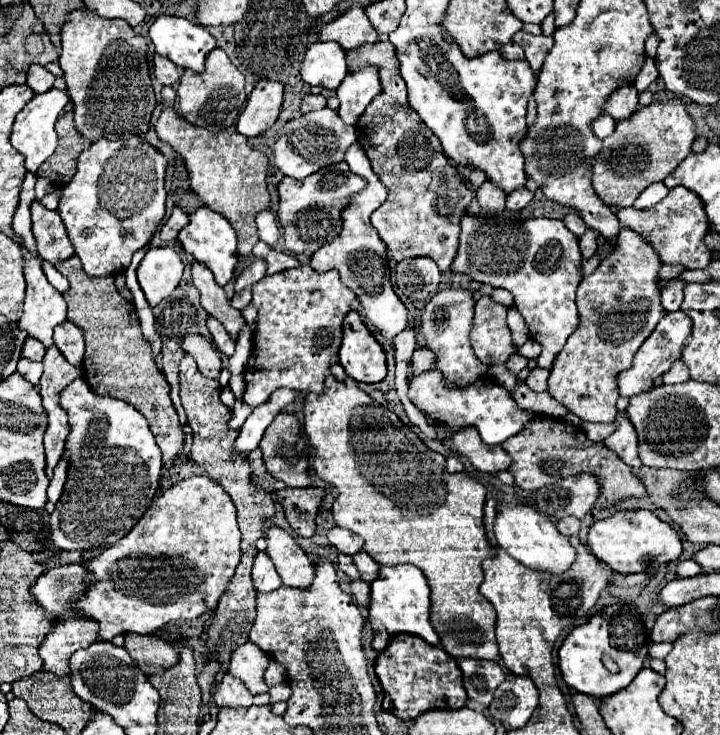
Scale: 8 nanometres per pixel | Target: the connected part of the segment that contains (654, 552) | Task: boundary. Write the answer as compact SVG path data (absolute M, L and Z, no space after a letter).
M620 511L590 527L588 547L612 571L630 575L644 573L650 563L670 563L682 555L682 541L676 529L660 521L652 511Z

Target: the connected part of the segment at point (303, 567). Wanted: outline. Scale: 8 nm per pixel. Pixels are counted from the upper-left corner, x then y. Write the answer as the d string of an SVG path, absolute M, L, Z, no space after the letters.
M272 527L266 531L268 557L272 559L282 583L296 589L308 589L314 577L314 563L310 555L286 531Z

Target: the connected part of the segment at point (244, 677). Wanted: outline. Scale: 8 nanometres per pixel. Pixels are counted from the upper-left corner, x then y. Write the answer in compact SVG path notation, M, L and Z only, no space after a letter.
M244 643L232 653L232 661L228 665L228 673L238 677L252 695L266 693L268 685L264 683L264 667L268 667L268 655L254 643Z

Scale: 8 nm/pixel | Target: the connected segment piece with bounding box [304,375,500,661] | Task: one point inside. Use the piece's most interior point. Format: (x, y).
(393, 491)

